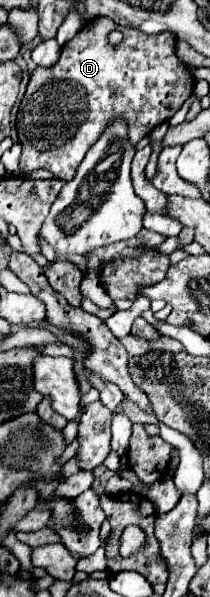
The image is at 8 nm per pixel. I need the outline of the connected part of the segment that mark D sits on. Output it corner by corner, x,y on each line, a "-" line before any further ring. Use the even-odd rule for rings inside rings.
94,18
86,22
68,44
64,44
62,56
54,66
38,66
34,70
34,76
30,76
16,118
16,130
22,146
20,172
46,168
56,178
70,180
86,156
86,150
90,150
90,146
102,136
102,130
106,130
106,122
114,122
114,118
126,118
130,144
136,146
158,124
170,120
174,112
184,104
184,100
192,94
192,90
194,78
184,70
176,56
176,36
172,38
170,32
150,36
136,28
118,26
116,22
110,22
110,18
-
112,30
120,30
124,34
124,40
116,46
110,46
106,42
106,34

